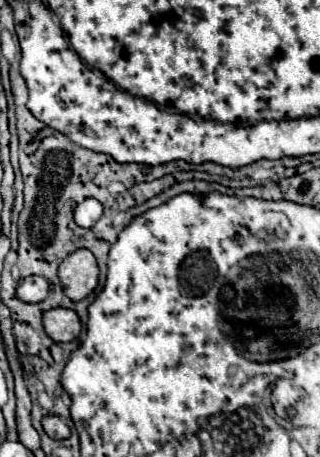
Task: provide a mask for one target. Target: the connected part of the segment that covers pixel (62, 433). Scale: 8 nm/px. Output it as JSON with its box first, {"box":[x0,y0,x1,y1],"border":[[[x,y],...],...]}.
{"box":[43,416,69,438],"border":[[[45,416],[43,418],[43,430],[51,436],[51,438],[69,438],[69,426],[65,424],[63,418],[59,416]]]}

